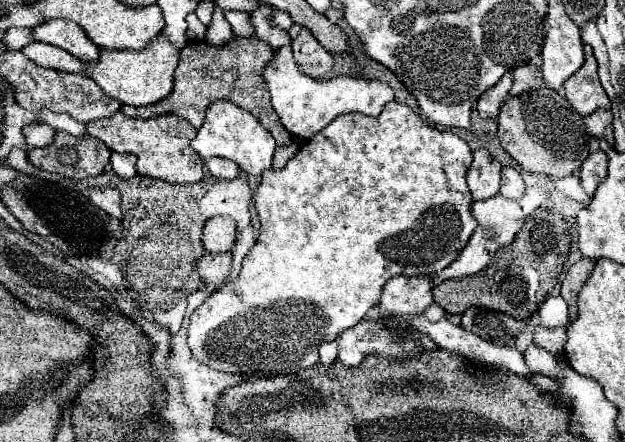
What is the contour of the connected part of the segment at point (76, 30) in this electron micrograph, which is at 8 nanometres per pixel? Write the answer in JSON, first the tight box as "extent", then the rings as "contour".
{"extent":[35,18,99,62],"contour":[[[57,18],[39,24],[35,28],[35,38],[37,42],[59,46],[85,62],[93,62],[97,58],[99,48],[91,42],[87,34],[81,34],[81,26],[69,18]]]}

